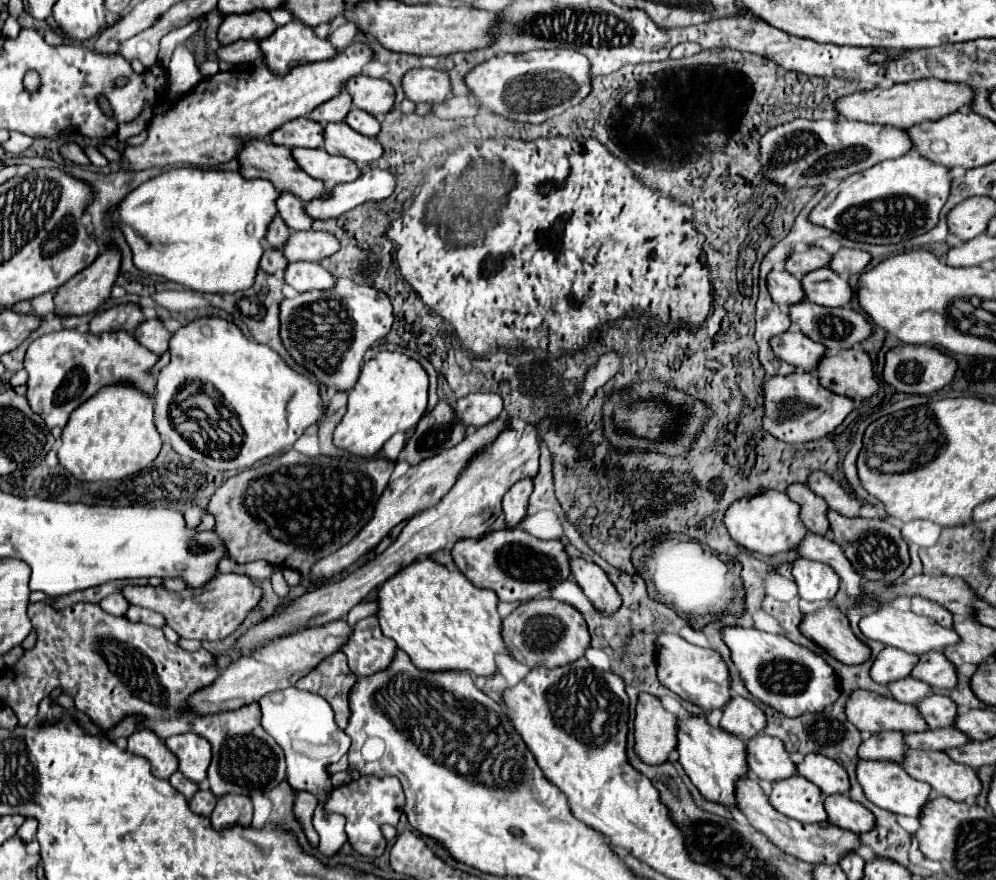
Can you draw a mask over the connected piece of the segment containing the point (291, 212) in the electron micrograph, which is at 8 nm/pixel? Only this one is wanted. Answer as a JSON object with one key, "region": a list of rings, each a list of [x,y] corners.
{"region":[[[282,193],[282,197],[278,199],[278,215],[294,231],[308,231],[314,223],[314,219],[306,213],[304,203],[290,193]]]}

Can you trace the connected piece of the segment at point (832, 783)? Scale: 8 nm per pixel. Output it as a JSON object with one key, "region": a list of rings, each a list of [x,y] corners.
{"region":[[[816,753],[814,757],[804,757],[804,761],[798,763],[798,773],[808,781],[812,781],[814,785],[818,785],[826,797],[836,793],[844,795],[850,791],[848,773],[828,757],[822,757]]]}

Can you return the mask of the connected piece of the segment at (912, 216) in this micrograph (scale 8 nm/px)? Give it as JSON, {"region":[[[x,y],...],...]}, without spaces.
{"region":[[[908,153],[906,157],[882,161],[862,173],[850,175],[844,179],[834,191],[830,191],[810,213],[810,221],[814,225],[822,225],[834,233],[840,233],[852,241],[862,243],[876,243],[876,245],[888,245],[888,243],[900,243],[904,239],[912,239],[916,235],[922,235],[936,227],[940,211],[944,203],[950,197],[950,169],[938,163],[932,163],[930,159],[922,157],[920,153]]]}

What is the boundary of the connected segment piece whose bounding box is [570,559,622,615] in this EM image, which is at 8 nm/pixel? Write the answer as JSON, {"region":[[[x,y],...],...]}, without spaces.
{"region":[[[572,559],[570,567],[576,583],[602,615],[614,615],[620,609],[622,597],[596,563],[588,563],[586,559]]]}

